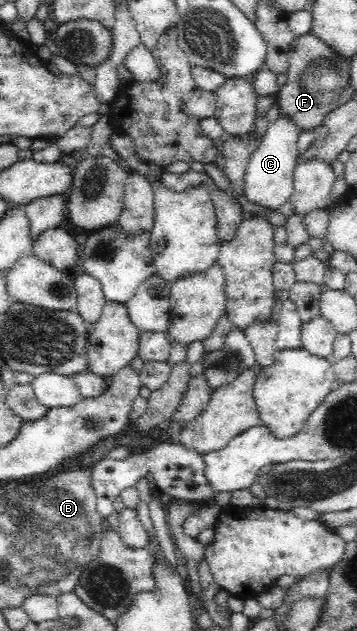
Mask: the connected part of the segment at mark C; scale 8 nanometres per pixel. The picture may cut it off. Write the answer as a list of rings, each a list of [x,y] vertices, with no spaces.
[[[279,117],[273,124],[269,124],[261,142],[250,154],[248,165],[240,190],[251,206],[259,206],[265,210],[279,210],[285,202],[290,201],[292,193],[292,170],[299,154],[295,141],[299,132],[283,117]]]

